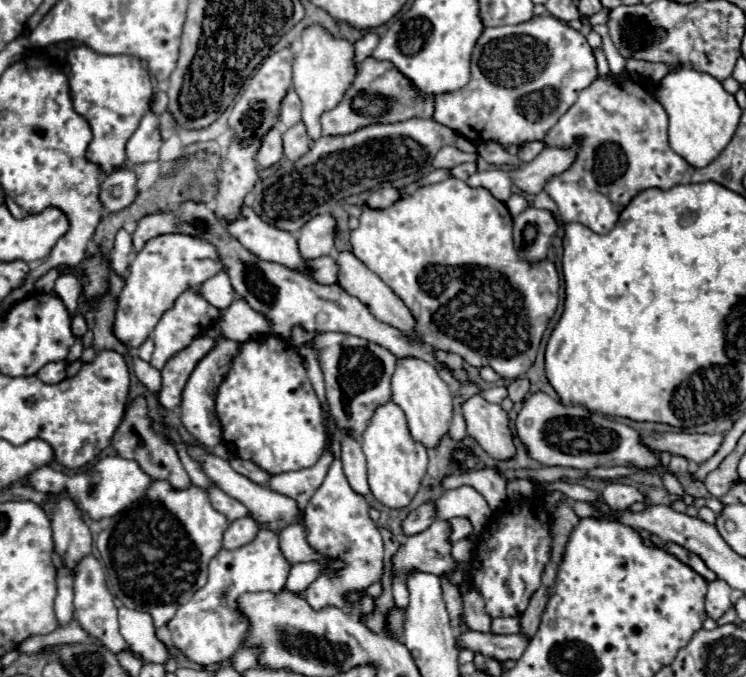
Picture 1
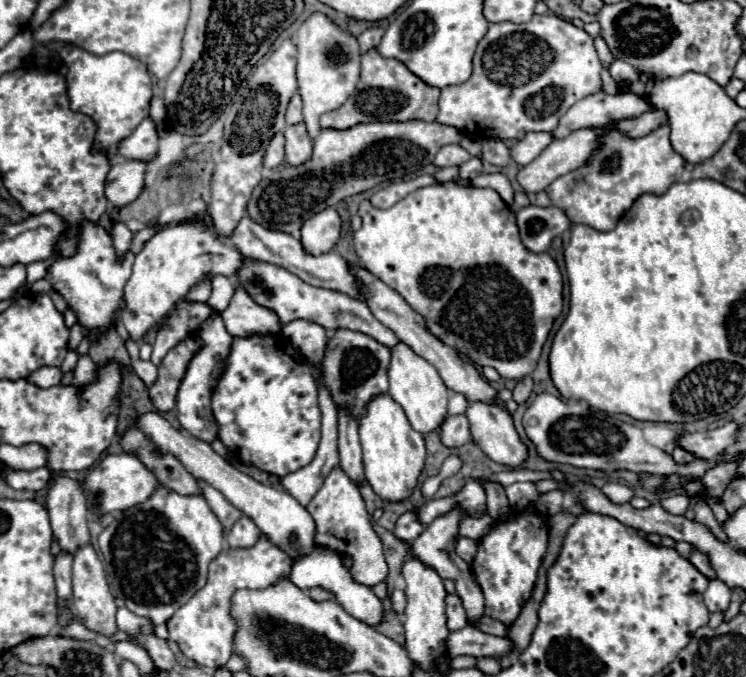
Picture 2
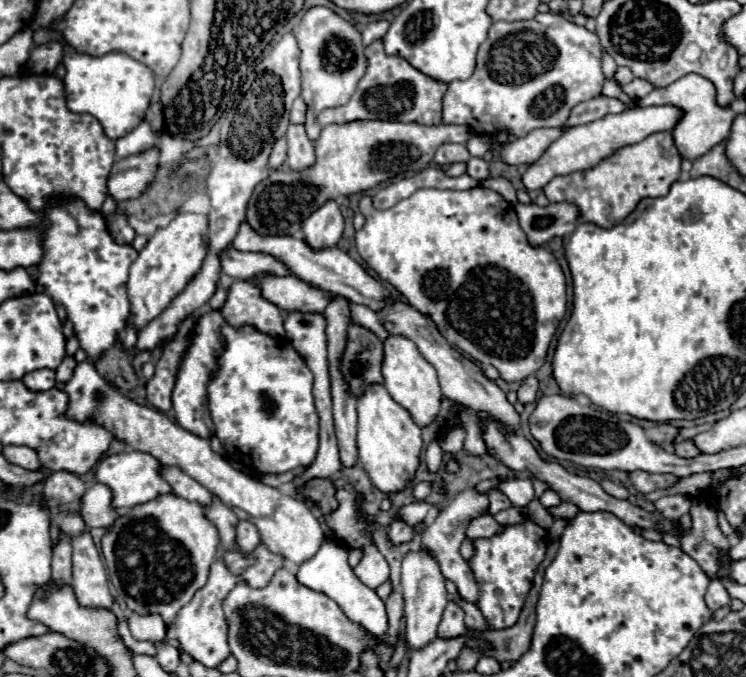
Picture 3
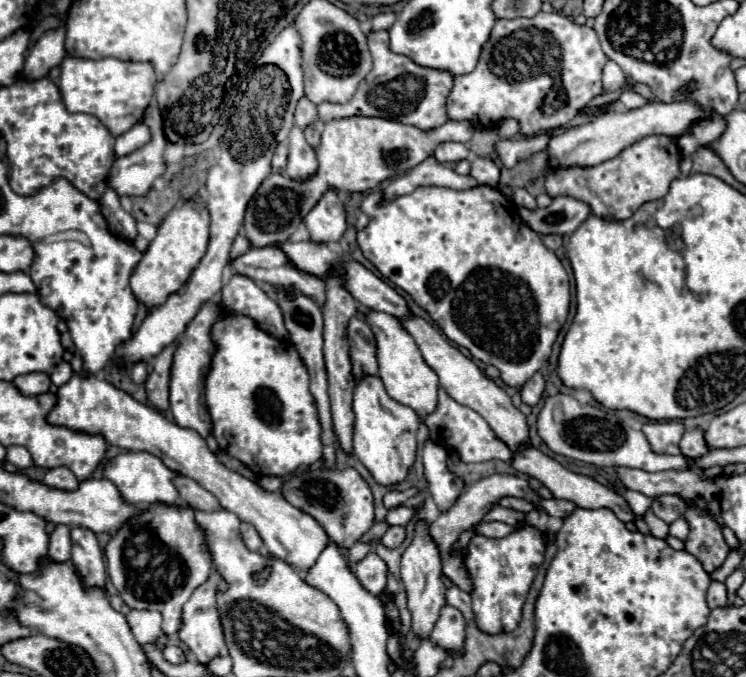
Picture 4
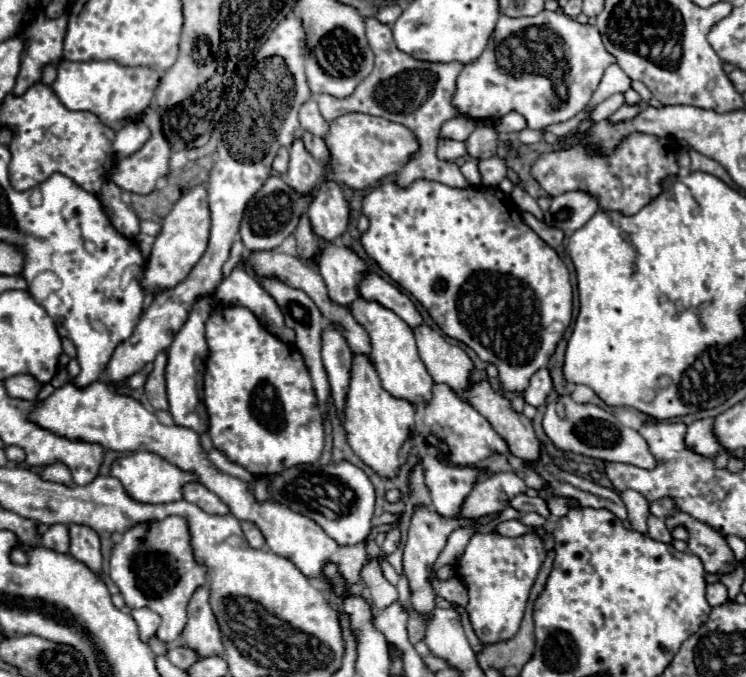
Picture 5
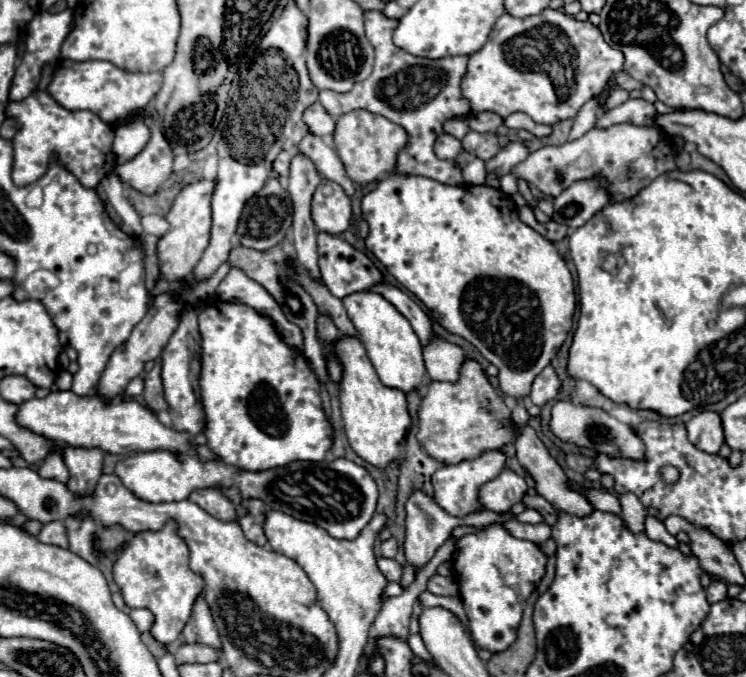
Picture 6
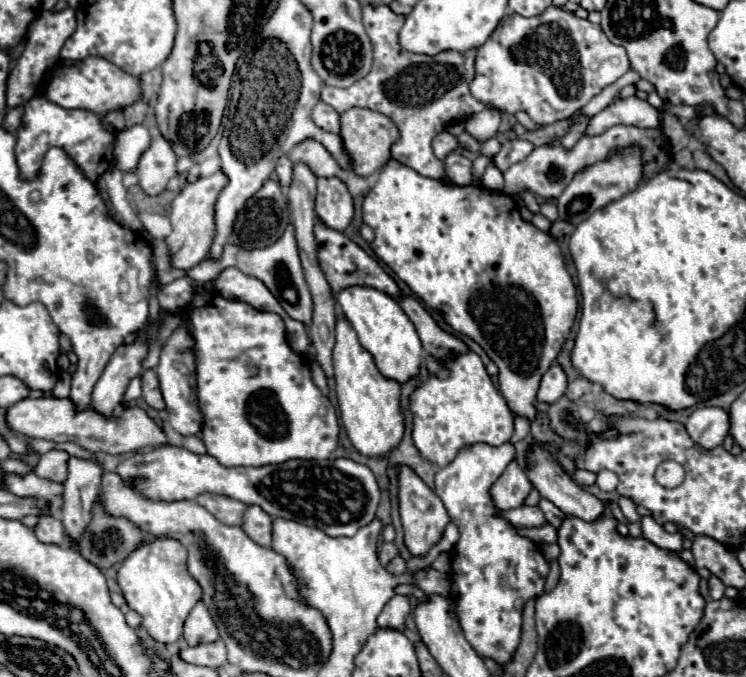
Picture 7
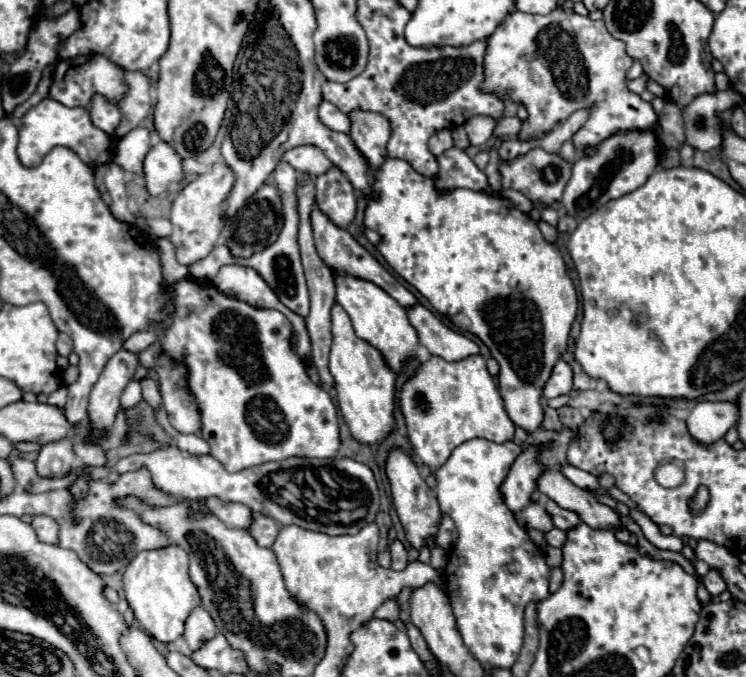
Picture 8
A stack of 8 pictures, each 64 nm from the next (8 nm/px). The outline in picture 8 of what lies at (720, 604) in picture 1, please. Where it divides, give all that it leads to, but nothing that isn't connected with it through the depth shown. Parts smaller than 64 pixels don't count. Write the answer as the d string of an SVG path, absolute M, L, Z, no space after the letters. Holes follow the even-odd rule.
M708 570L708 574L704 576L704 586L712 596L718 596L718 594L722 594L726 590L726 582L716 570Z

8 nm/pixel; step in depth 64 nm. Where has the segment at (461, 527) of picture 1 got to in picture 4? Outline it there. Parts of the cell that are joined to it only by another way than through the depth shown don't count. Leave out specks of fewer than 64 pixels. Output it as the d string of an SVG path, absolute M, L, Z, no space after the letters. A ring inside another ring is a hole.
M488 522L488 524L482 524L476 532L490 536L490 538L502 538L502 536L508 536L516 530L518 530L518 526L510 526L510 524L504 524L504 522Z

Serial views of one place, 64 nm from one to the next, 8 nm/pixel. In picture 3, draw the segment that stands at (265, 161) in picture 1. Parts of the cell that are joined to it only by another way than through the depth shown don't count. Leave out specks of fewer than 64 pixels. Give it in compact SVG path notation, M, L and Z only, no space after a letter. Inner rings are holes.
M280 138L280 140L274 144L274 148L272 148L270 168L272 168L272 170L280 168L280 166L284 164L284 160L286 160L286 140L284 140L284 138Z

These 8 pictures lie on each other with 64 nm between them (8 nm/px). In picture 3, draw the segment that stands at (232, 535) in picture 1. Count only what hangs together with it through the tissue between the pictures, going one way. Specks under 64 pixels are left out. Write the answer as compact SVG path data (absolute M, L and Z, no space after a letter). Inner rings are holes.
M240 520L236 526L236 542L242 552L252 552L260 544L260 534L256 532L256 526L246 520Z

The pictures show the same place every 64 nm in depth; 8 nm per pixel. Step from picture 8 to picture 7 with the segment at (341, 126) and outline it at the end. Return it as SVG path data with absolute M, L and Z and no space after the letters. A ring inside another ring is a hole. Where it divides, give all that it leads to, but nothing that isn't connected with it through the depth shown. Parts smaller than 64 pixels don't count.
M324 102L316 104L316 108L312 112L312 120L320 128L324 128L326 132L336 132L336 134L340 132L340 114L332 106L328 106Z

